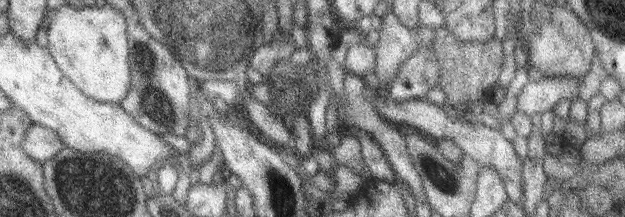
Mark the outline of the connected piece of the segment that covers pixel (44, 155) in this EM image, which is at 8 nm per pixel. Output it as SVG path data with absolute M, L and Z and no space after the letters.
M31 124L21 141L21 151L39 164L51 159L61 149L63 145L59 137L51 129L39 125Z

